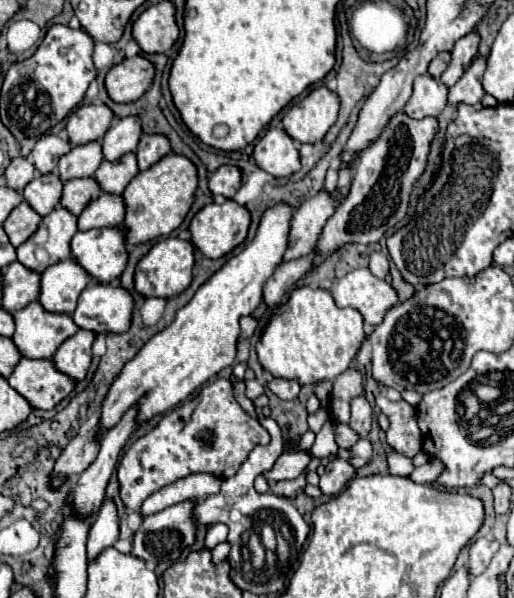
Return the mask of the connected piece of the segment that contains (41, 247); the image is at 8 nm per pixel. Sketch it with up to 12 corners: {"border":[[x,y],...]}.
{"border":[[58,205],[42,219],[44,243],[30,237],[18,261],[38,273],[70,257],[78,217]]}

